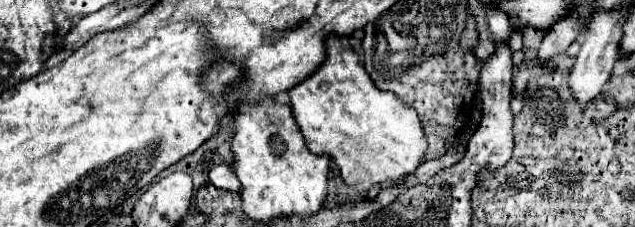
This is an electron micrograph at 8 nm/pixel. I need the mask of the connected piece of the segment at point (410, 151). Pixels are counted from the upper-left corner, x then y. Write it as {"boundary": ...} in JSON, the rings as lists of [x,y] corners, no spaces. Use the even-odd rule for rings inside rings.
{"boundary":[[[329,35],[325,41],[325,47],[327,47],[327,59],[319,67],[319,71],[289,91],[293,117],[307,141],[307,147],[313,153],[329,155],[335,161],[335,165],[339,167],[339,173],[341,173],[341,179],[345,181],[345,185],[361,197],[365,197],[369,193],[369,189],[375,185],[393,187],[393,185],[401,183],[407,175],[415,173],[415,169],[421,163],[425,163],[427,139],[425,139],[423,127],[421,127],[415,111],[397,95],[379,91],[371,83],[363,65],[359,63],[357,53],[349,45],[345,47],[345,43],[337,35]],[[321,81],[329,81],[327,91],[319,89]]]}

